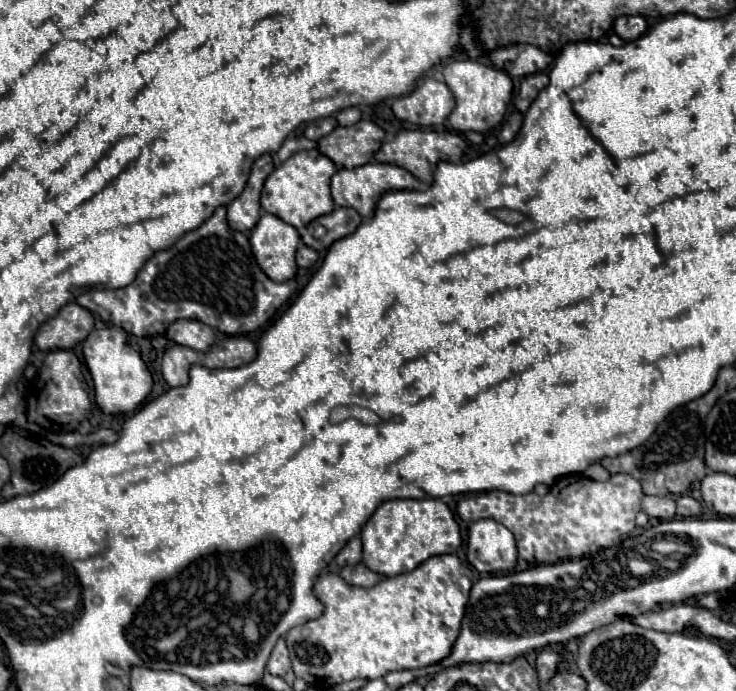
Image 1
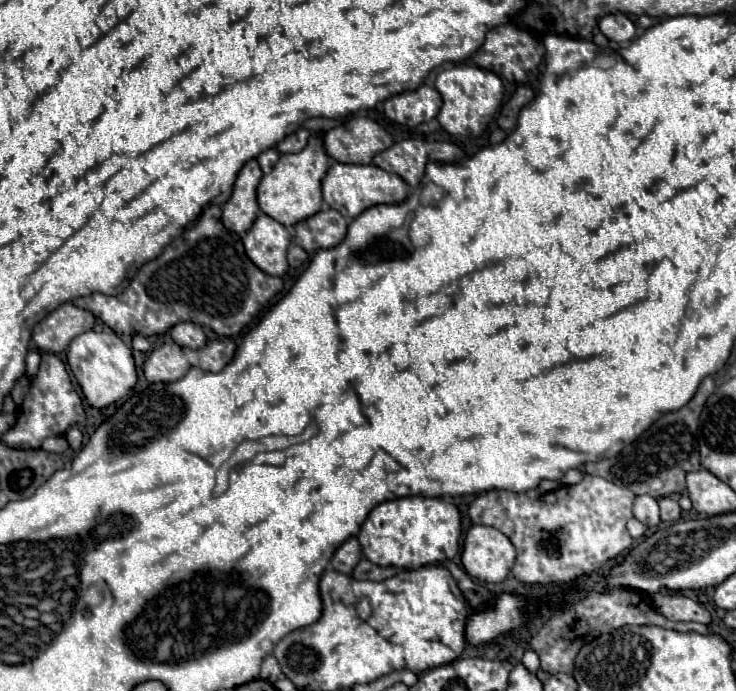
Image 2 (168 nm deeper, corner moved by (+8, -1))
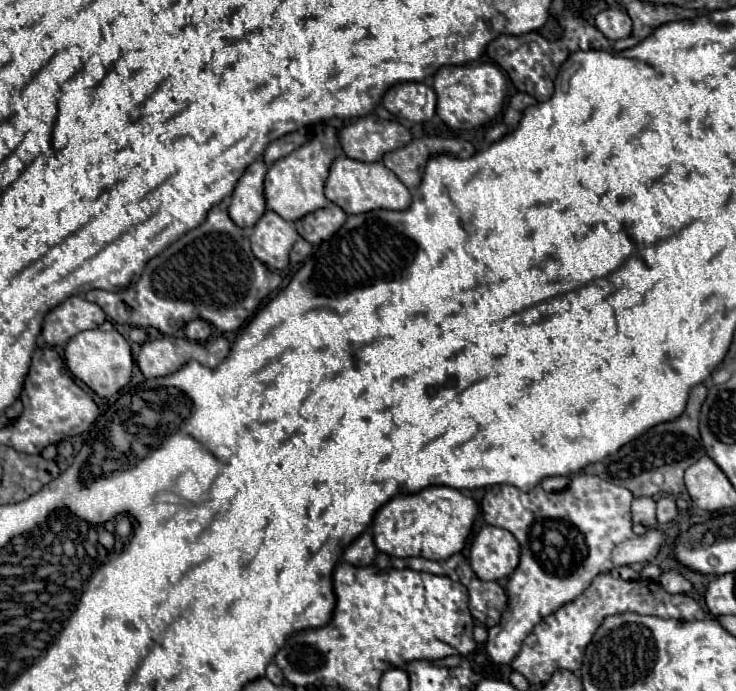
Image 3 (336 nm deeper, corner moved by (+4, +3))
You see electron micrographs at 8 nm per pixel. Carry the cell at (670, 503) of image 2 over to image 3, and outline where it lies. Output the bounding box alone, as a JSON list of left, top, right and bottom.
[657,496,677,524]

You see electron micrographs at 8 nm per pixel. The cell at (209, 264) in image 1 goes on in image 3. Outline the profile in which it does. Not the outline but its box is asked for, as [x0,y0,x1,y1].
[85,202,281,334]

